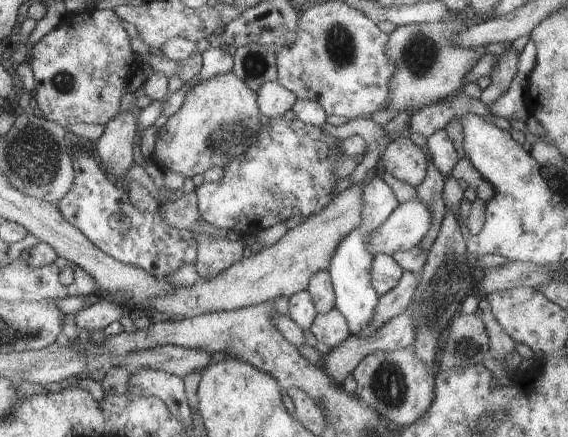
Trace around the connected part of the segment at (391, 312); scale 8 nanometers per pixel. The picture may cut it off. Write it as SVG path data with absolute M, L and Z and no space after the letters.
M404 271L401 279L391 291L384 293L379 298L379 303L375 308L375 315L370 322L360 330L357 336L367 337L384 323L408 312L413 294L419 285L420 276L412 271Z

